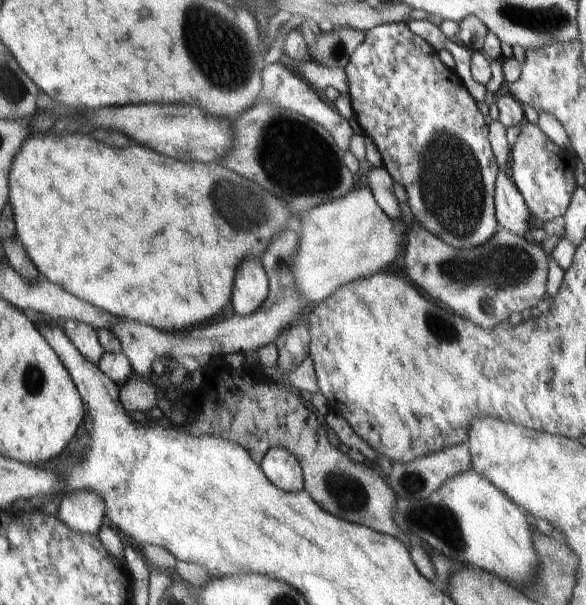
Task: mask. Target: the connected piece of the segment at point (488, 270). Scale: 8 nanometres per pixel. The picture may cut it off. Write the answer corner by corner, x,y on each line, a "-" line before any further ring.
414,222
406,234
403,270
406,282
414,282
457,315
490,330
500,322
506,322
509,313
522,312
540,304
547,292
548,255
541,244
529,237
512,234
500,225
488,242
458,250

